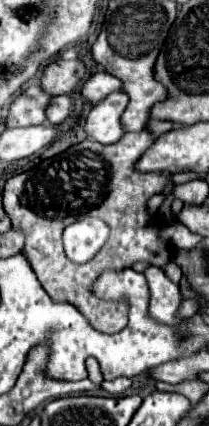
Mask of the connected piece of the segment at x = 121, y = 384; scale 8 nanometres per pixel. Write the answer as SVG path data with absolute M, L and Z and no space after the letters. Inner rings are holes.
M118 377L118 379L114 379L114 381L102 381L102 389L104 391L108 391L108 393L112 393L112 395L122 395L122 393L126 393L126 389L132 385L132 379L128 379L128 377Z

